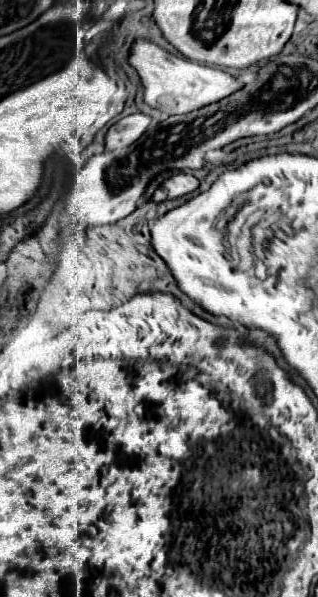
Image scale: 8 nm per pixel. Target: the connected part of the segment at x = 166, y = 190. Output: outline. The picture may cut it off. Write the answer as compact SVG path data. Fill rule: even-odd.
M177 172L171 178L167 178L157 190L155 190L155 200L163 202L163 200L173 200L179 198L187 192L193 192L199 186L199 180L193 174L185 174L185 172Z

